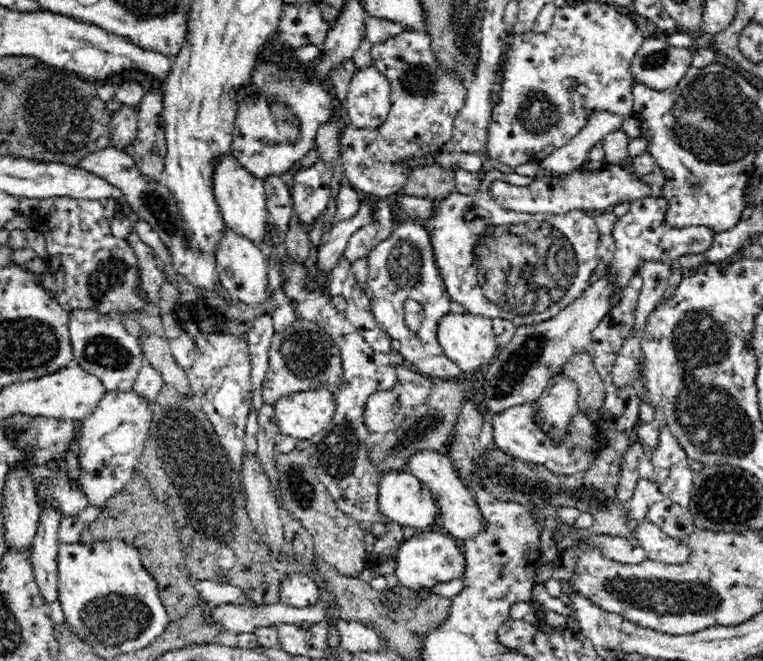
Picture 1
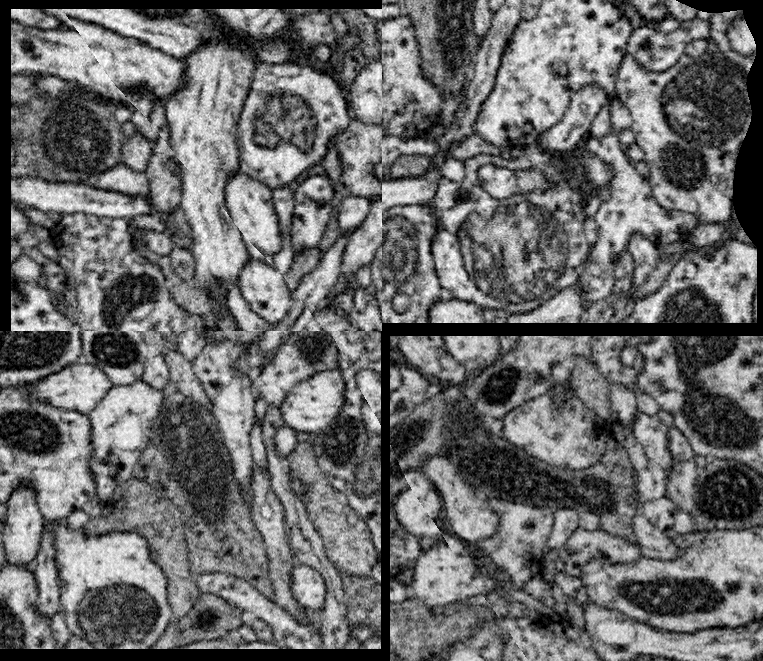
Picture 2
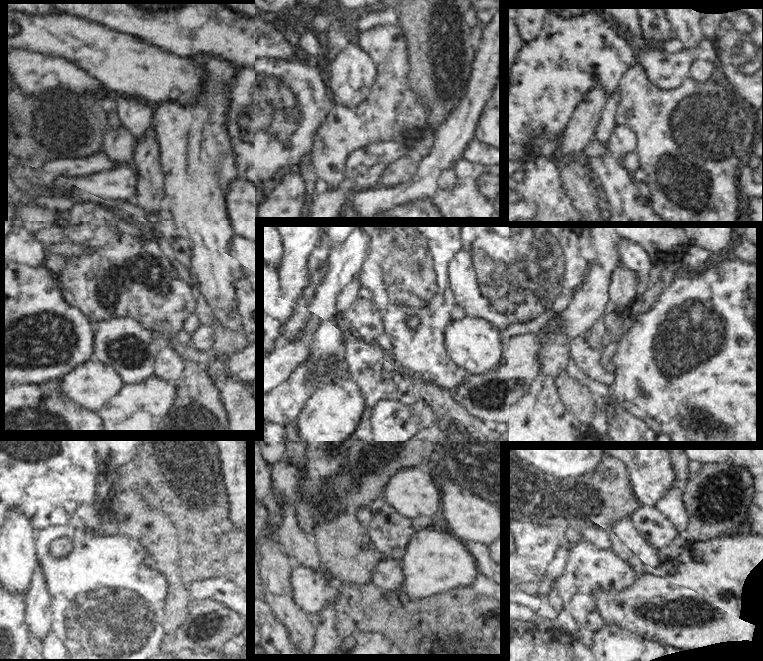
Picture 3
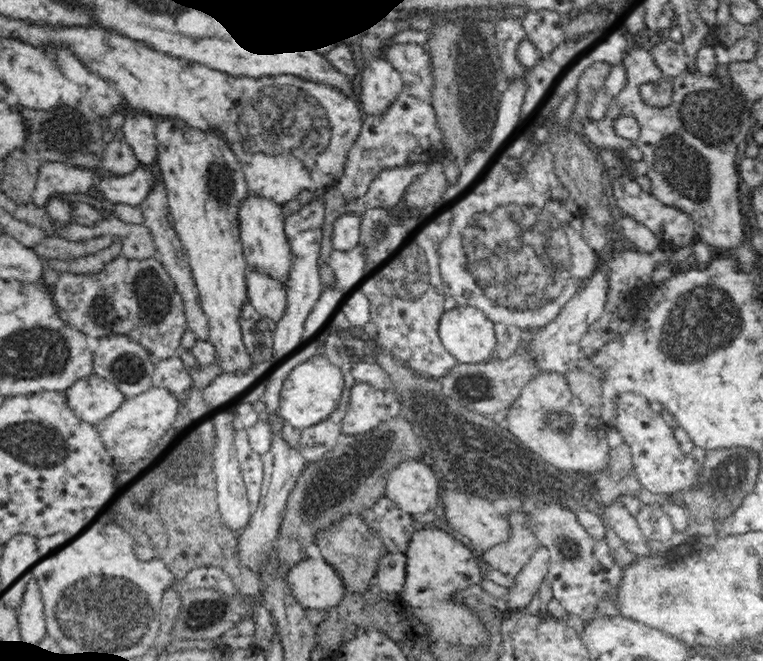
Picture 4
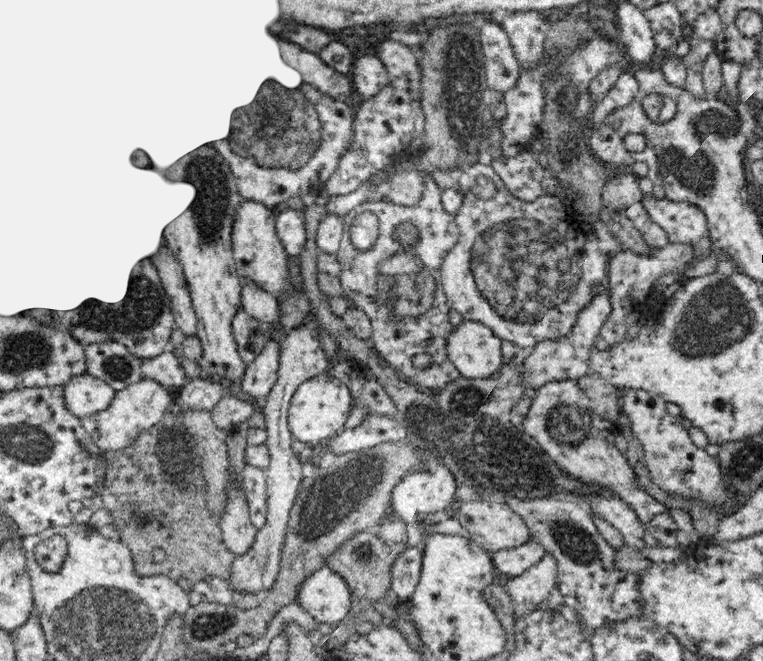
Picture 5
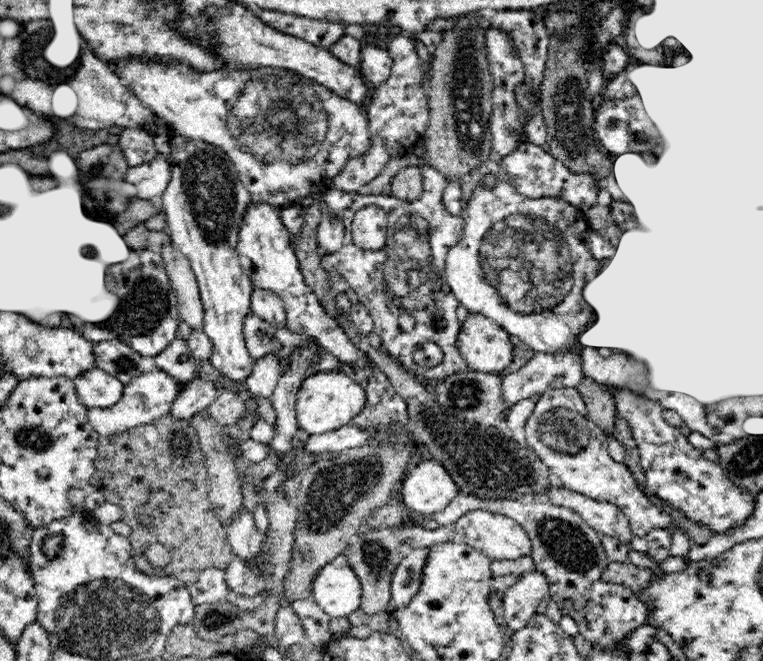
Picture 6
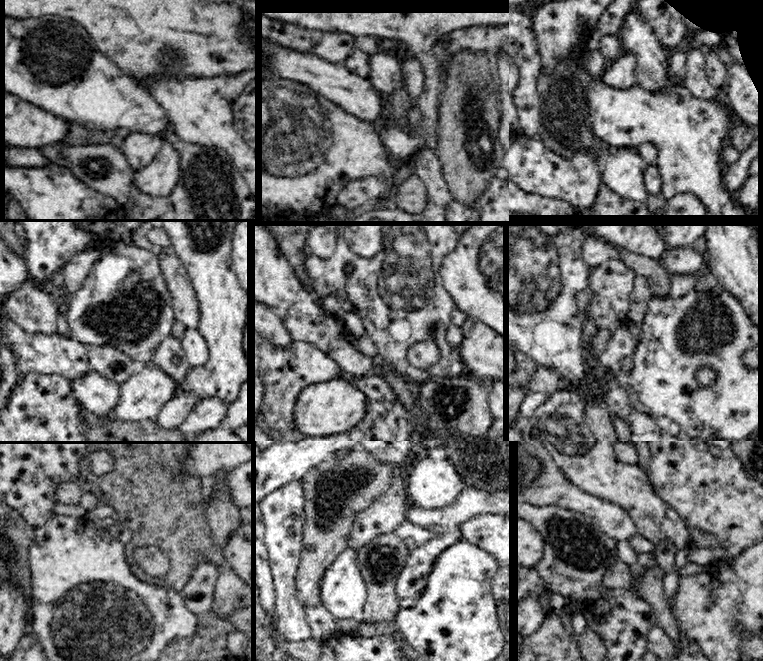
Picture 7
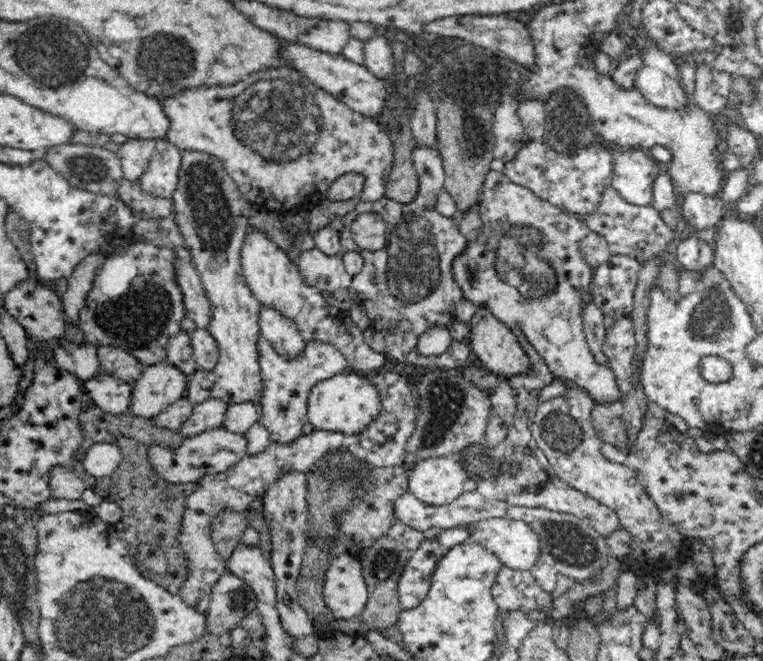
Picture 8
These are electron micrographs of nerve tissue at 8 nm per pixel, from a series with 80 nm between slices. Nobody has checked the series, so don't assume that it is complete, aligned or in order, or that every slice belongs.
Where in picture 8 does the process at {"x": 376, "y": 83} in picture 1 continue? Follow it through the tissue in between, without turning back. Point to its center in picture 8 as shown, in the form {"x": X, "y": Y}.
{"x": 378, "y": 56}

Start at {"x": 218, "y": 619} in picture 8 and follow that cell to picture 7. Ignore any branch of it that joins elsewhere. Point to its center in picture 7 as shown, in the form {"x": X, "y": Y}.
{"x": 230, "y": 593}

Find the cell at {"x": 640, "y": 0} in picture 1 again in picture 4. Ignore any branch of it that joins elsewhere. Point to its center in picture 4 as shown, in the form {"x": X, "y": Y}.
{"x": 659, "y": 14}

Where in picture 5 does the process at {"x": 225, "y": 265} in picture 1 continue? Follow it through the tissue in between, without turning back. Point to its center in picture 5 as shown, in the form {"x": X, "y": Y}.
{"x": 263, "y": 307}

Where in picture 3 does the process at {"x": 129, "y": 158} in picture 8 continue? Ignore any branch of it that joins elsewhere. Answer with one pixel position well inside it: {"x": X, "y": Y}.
{"x": 137, "y": 116}

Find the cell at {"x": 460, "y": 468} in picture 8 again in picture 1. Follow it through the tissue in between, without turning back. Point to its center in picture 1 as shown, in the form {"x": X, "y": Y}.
{"x": 402, "y": 497}

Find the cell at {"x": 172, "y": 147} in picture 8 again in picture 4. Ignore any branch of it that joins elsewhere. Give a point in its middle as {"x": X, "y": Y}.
{"x": 131, "y": 191}

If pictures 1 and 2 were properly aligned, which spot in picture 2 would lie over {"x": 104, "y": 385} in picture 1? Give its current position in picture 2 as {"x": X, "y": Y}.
{"x": 108, "y": 380}

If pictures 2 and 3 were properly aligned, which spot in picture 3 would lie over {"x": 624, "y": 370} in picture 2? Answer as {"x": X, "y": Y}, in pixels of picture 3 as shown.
{"x": 607, "y": 375}

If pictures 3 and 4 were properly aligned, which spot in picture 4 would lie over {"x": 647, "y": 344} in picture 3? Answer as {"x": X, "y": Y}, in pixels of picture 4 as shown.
{"x": 655, "y": 334}

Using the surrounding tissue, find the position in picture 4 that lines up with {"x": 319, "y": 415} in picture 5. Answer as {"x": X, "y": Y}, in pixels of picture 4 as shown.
{"x": 315, "y": 399}

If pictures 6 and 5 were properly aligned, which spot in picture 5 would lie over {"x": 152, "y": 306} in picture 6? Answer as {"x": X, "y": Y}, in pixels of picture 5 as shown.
{"x": 147, "y": 312}

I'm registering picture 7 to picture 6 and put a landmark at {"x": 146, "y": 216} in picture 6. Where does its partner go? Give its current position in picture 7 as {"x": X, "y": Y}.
{"x": 150, "y": 214}

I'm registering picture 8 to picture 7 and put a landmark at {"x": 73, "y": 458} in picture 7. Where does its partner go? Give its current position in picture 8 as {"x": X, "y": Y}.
{"x": 77, "y": 455}

